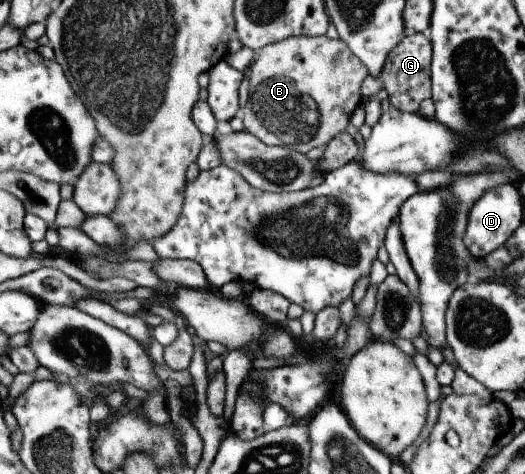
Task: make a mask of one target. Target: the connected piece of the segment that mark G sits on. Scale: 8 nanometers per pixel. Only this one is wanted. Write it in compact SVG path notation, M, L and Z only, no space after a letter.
M419 32L404 36L401 43L389 53L387 63L381 71L381 77L391 107L397 108L399 111L419 114L423 101L432 99L432 59L432 40Z

